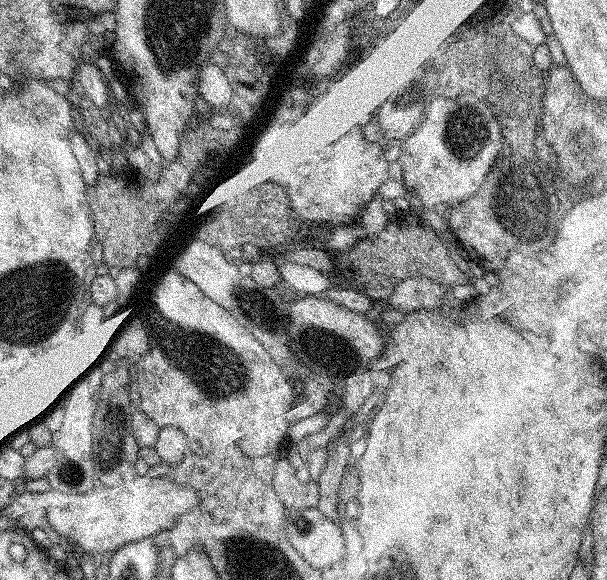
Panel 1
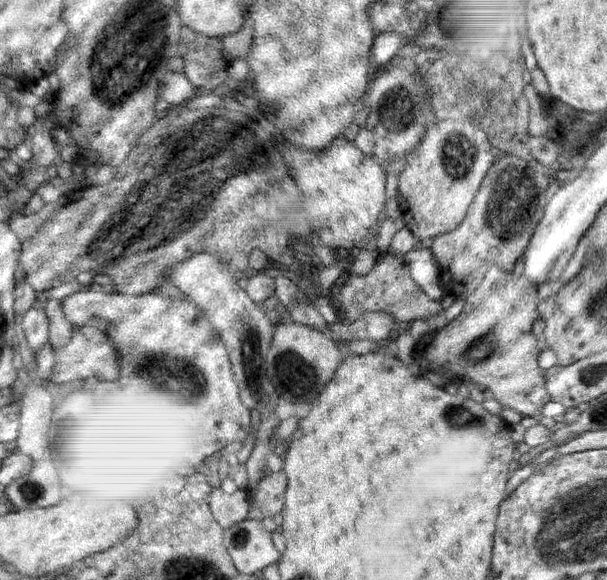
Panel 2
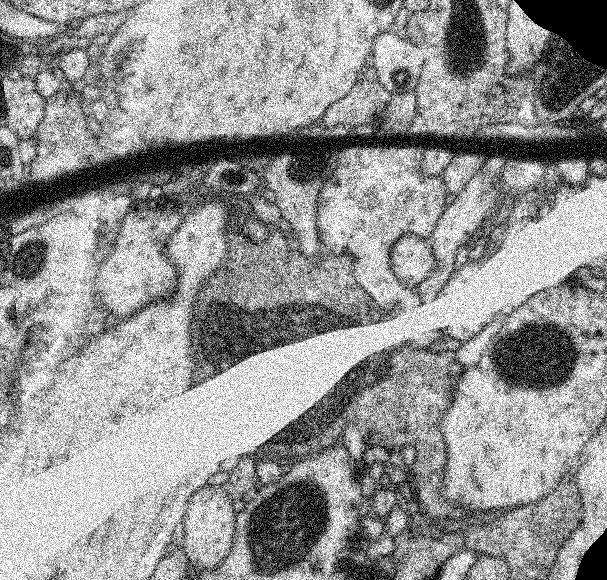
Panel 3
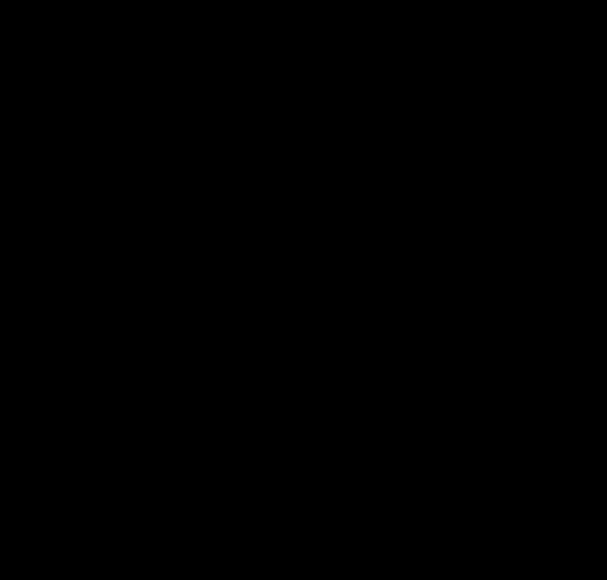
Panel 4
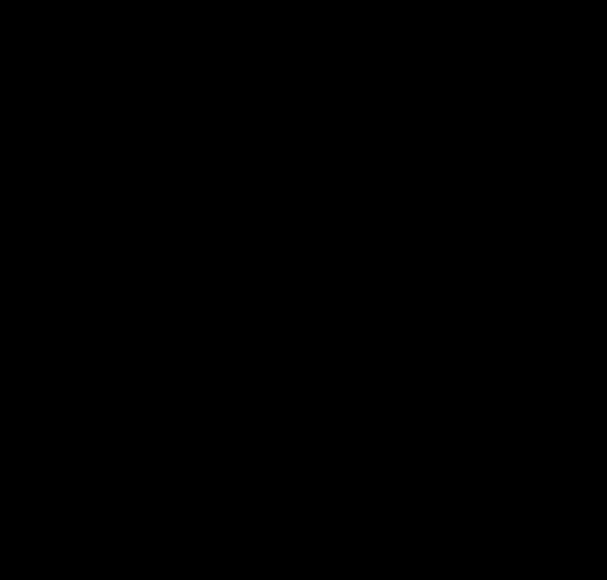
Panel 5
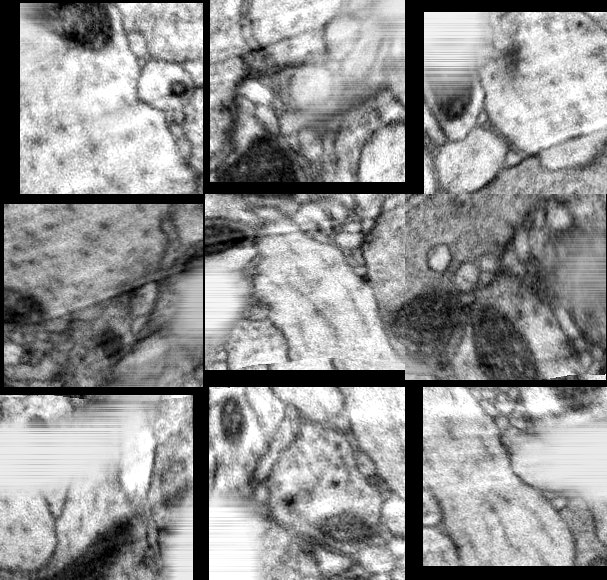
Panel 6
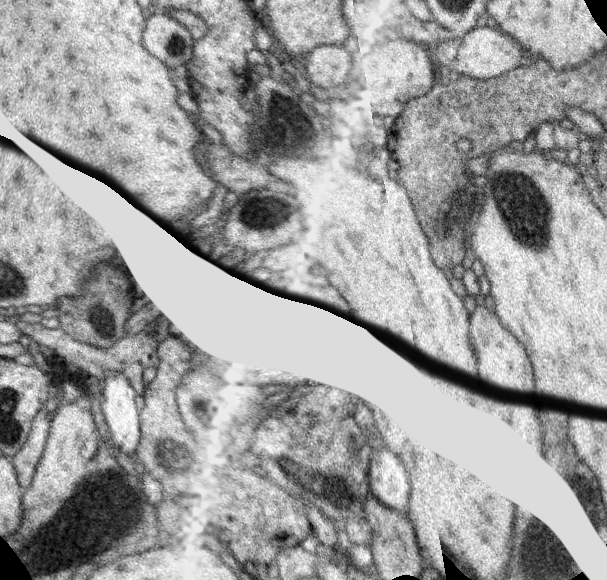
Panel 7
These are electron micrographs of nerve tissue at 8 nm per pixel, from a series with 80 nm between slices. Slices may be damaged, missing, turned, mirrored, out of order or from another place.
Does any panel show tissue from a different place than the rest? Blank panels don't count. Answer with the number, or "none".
none

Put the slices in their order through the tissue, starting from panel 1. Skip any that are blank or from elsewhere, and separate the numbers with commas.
1, 2, 3, 6, 7

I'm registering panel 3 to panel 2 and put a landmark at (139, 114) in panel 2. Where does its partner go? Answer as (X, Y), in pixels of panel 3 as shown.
(303, 475)

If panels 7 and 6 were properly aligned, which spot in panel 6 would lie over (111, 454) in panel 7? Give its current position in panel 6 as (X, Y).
(128, 480)

